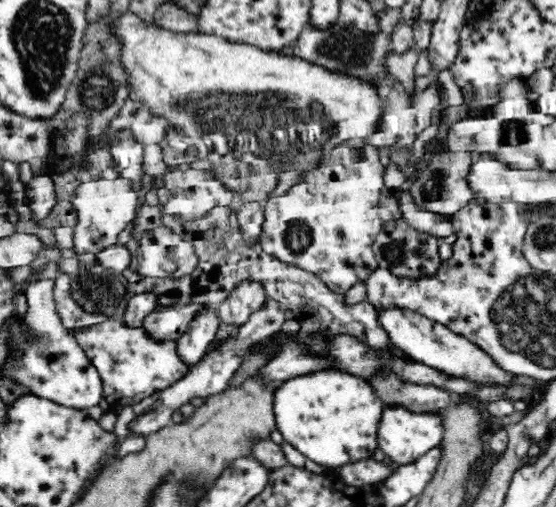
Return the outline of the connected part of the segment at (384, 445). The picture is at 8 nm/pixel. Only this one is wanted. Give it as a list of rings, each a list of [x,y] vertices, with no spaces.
[[[386,408],[378,426],[378,447],[386,457],[406,465],[415,462],[425,452],[435,449],[443,438],[443,425],[440,416],[412,414],[403,408]]]

